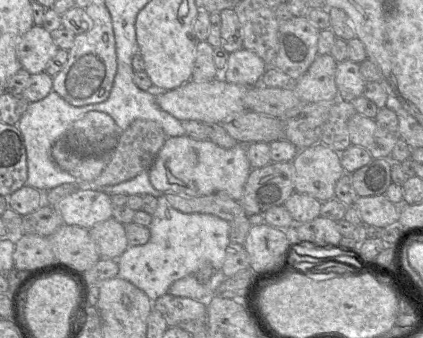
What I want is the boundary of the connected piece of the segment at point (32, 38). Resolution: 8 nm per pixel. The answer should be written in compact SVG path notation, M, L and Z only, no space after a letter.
M34 25L19 40L16 53L21 67L34 75L45 71L58 50L51 33Z

